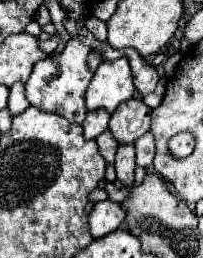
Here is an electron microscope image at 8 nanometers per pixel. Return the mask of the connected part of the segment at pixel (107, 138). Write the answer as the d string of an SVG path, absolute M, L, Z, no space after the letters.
M104 132L96 138L96 144L98 144L98 150L100 150L102 158L106 160L106 164L114 164L114 154L118 148L118 142L114 140L114 136L110 132Z

